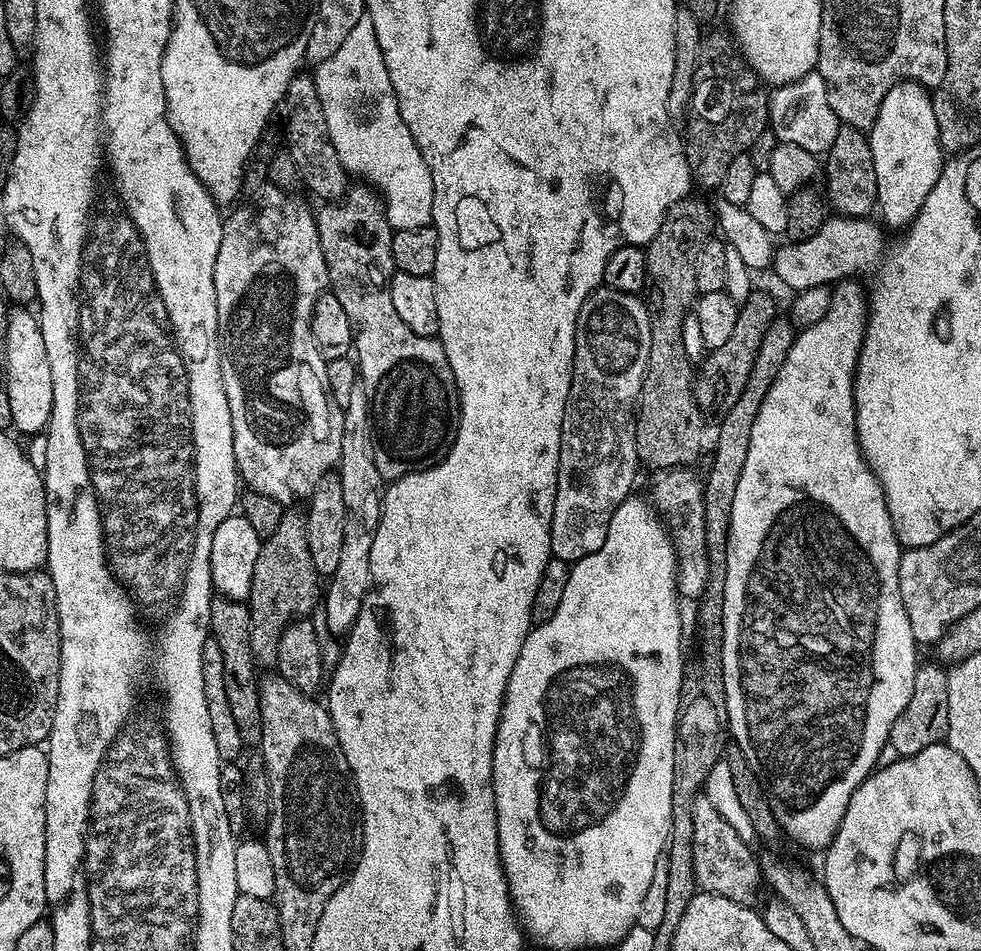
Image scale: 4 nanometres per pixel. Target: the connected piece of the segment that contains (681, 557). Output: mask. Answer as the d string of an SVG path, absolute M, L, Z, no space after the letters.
M691 467L657 468L651 473L652 496L650 503L664 521L668 535L672 537L672 549L676 552L676 587L679 595L699 598L704 595L710 574L710 562L706 550L706 514L704 513L704 482L692 473Z

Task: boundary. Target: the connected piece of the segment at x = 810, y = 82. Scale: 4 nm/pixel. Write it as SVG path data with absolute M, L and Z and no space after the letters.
M813 70L801 80L782 84L771 89L768 97L768 122L770 132L781 144L802 146L802 150L810 150L817 154L827 153L842 127L840 119L830 110L828 87L819 72Z

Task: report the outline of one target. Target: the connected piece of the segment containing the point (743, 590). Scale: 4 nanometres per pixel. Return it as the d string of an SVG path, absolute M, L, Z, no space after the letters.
M844 278L831 289L832 305L810 327L796 332L796 340L790 346L790 354L786 354L786 362L782 362L782 370L778 370L778 378L774 378L774 386L770 386L770 394L762 398L762 410L758 410L758 418L754 418L754 430L750 430L750 451L746 454L746 466L742 466L742 478L738 478L738 490L734 490L734 506L730 510L730 526L728 527L728 549L726 550L726 582L724 583L724 635L720 637L720 665L724 675L724 689L726 690L726 710L728 711L728 730L731 739L740 747L740 752L746 758L748 768L754 770L758 782L764 788L764 795L770 802L770 810L774 810L774 818L778 818L780 831L785 837L797 840L804 848L817 848L823 850L828 847L842 818L846 814L846 806L850 804L850 798L854 790L872 775L874 769L881 763L880 755L888 744L890 726L906 710L910 702L910 694L914 694L914 674L918 667L916 651L918 645L914 634L910 630L910 618L906 618L906 606L902 606L902 594L898 586L898 566L902 545L896 541L894 526L890 522L890 510L886 506L886 498L878 478L872 472L872 467L864 461L860 452L860 443L856 441L856 403L854 402L854 380L856 378L856 359L860 356L860 347L864 341L864 331L868 325L868 296L866 288L855 284L855 279Z

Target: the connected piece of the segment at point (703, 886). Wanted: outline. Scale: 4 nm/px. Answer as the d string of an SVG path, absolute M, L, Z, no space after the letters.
M697 796L692 804L694 840L692 854L694 856L694 878L699 891L713 892L722 898L730 898L742 905L749 903L748 899L756 892L756 887L762 884L762 873L759 859L748 850L749 845L740 837L706 796Z

